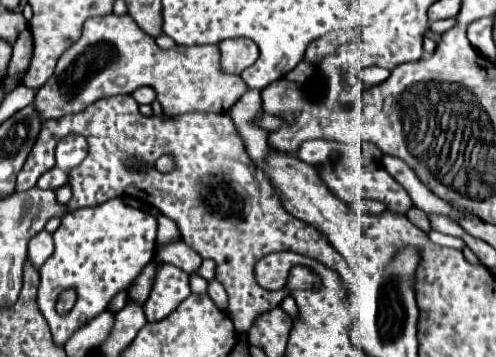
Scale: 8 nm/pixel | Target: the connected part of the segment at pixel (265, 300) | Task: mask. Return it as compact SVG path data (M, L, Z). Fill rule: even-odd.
M132 95L100 99L82 113L42 123L38 141L18 173L16 191L34 187L38 177L52 169L54 149L70 133L84 135L90 149L88 157L70 175L74 195L68 211L92 207L112 197L132 197L158 207L166 217L176 221L188 247L202 259L216 261L216 279L228 293L228 317L232 317L238 333L246 333L260 313L278 307L286 297L282 289L268 291L256 281L254 267L268 253L296 251L322 261L338 271L344 281L350 279L352 271L330 241L316 227L284 209L276 187L244 153L244 145L236 137L228 113L190 113L162 119L140 115ZM164 153L176 159L172 173L160 173L154 167L156 157Z

